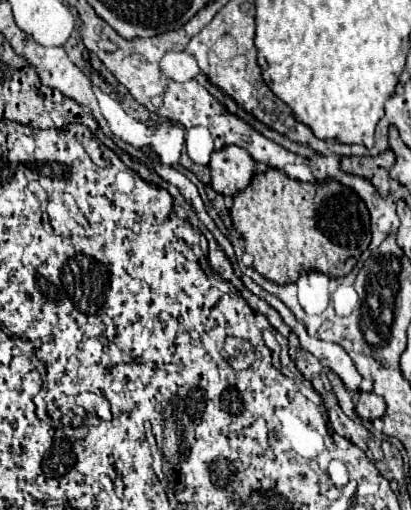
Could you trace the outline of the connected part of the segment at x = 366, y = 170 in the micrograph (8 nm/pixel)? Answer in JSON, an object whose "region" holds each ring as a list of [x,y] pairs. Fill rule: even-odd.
{"region":[[[383,151],[377,157],[343,157],[341,159],[341,169],[347,173],[355,173],[361,177],[367,177],[375,189],[387,197],[389,195],[389,169],[395,163],[393,151]]]}

